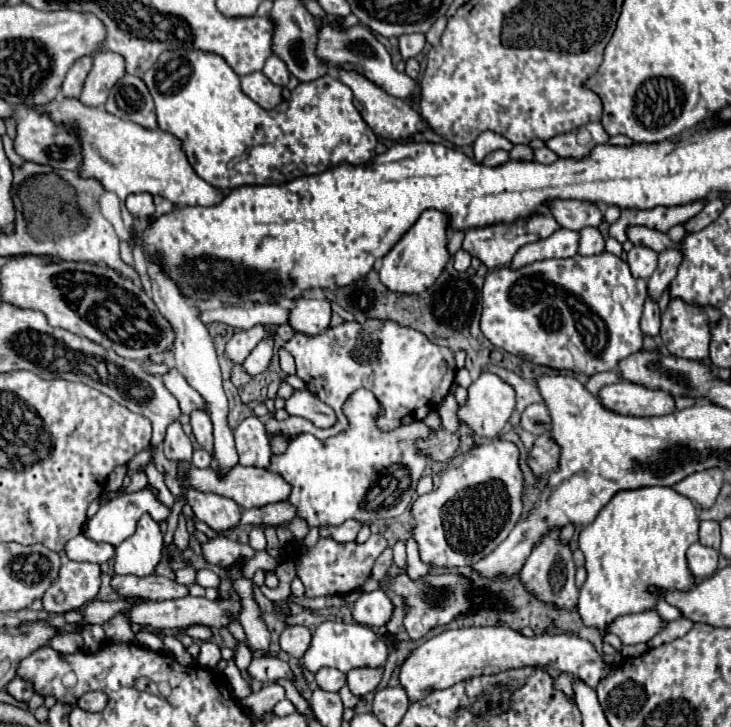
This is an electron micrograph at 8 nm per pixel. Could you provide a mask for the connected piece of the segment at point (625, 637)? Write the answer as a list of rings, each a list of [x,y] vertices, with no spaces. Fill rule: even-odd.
[[[642,611],[642,613],[620,615],[618,619],[606,625],[606,633],[618,635],[624,645],[636,645],[636,643],[648,643],[664,625],[666,623],[660,619],[656,611]]]

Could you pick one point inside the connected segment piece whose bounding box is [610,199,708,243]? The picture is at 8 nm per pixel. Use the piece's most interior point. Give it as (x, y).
(660, 218)

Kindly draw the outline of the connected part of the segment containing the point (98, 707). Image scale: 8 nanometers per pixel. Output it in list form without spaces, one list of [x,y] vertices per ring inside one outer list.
[[[80,697],[76,701],[76,707],[84,709],[84,711],[102,711],[106,707],[108,699],[106,697]]]

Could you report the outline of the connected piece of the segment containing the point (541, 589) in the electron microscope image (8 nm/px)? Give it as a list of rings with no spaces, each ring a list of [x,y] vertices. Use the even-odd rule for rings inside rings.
[[[550,529],[534,545],[530,557],[526,559],[526,563],[520,571],[520,579],[526,585],[526,589],[536,593],[542,601],[572,609],[578,603],[578,589],[574,585],[574,573],[576,573],[576,565],[574,565],[574,559],[572,559],[570,545],[560,541],[560,529]]]

